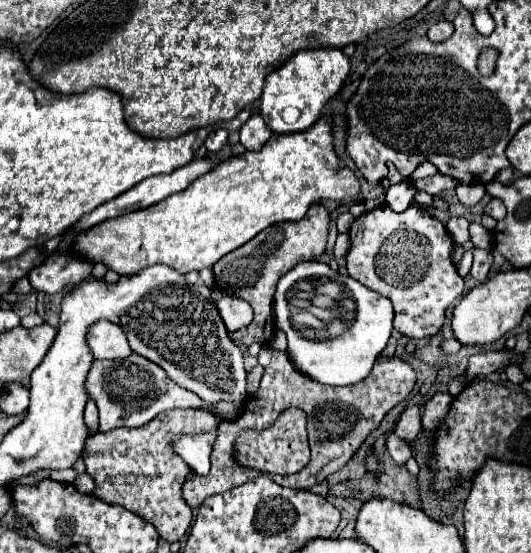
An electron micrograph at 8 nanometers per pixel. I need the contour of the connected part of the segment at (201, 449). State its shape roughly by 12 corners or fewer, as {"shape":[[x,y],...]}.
{"shape":[[216,431],[182,435],[172,449],[198,475],[210,471]]}

